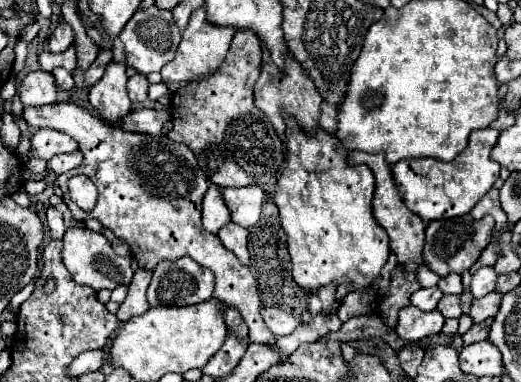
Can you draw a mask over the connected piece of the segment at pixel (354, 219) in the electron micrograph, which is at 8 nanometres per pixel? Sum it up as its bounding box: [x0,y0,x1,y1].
[274,117,390,293]

